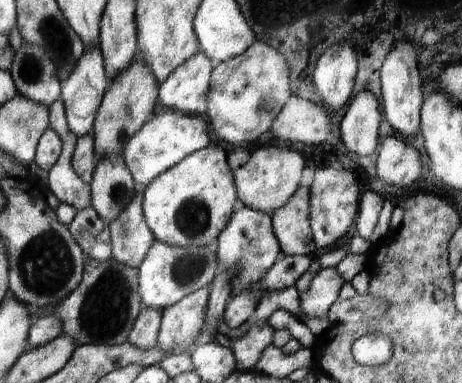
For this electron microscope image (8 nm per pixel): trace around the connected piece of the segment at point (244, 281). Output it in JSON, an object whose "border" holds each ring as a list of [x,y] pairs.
{"border":[[[241,205],[235,214],[231,216],[227,228],[218,238],[219,243],[216,254],[219,257],[220,269],[226,269],[233,276],[231,279],[231,298],[234,295],[238,295],[240,291],[255,291],[255,288],[259,287],[262,273],[266,272],[278,260],[282,252],[282,246],[275,235],[274,221],[271,219],[271,215],[246,205]]]}

